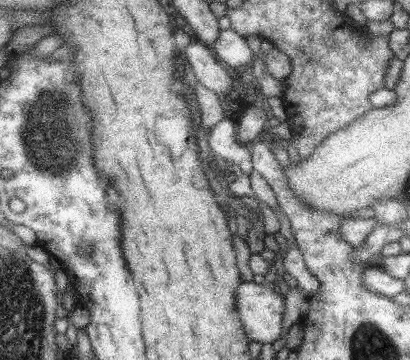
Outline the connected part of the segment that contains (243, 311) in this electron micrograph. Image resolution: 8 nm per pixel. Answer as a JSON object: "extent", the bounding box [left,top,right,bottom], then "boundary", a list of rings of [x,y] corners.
{"extent":[236,282,284,343],"boundary":[[[240,282],[236,287],[236,316],[250,342],[272,343],[281,332],[284,297],[275,286]]]}

